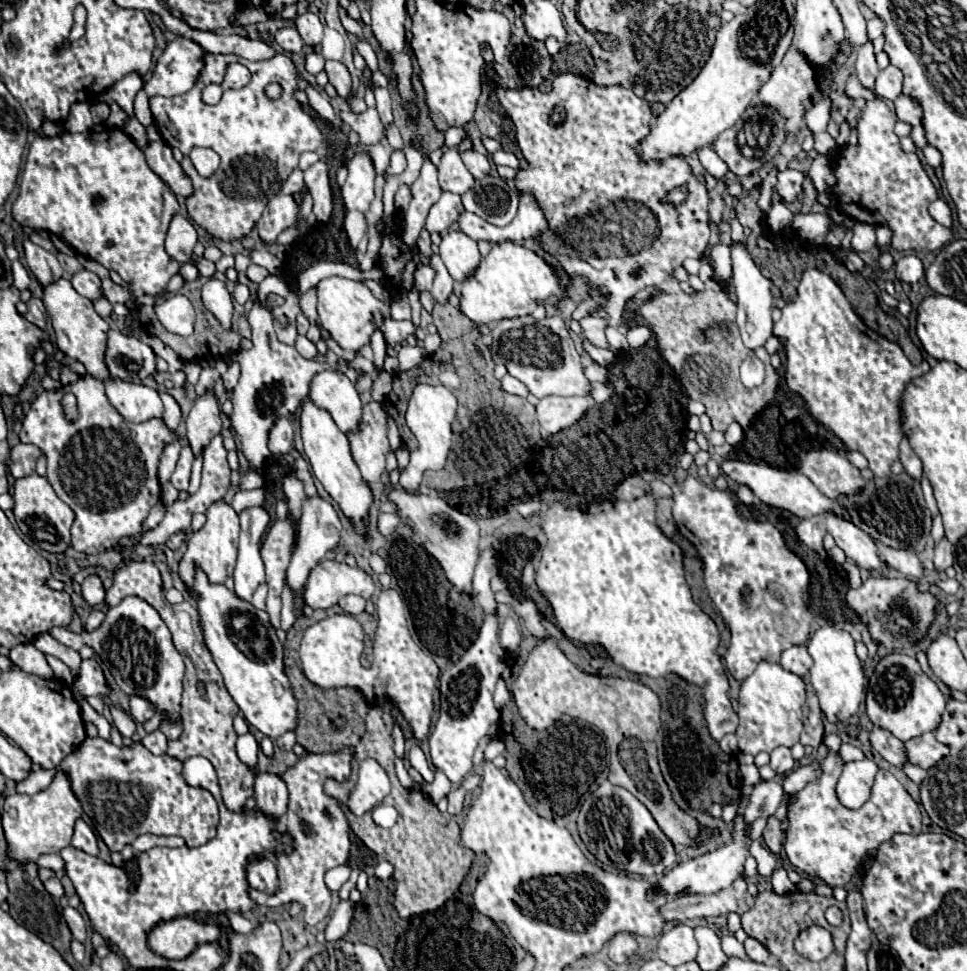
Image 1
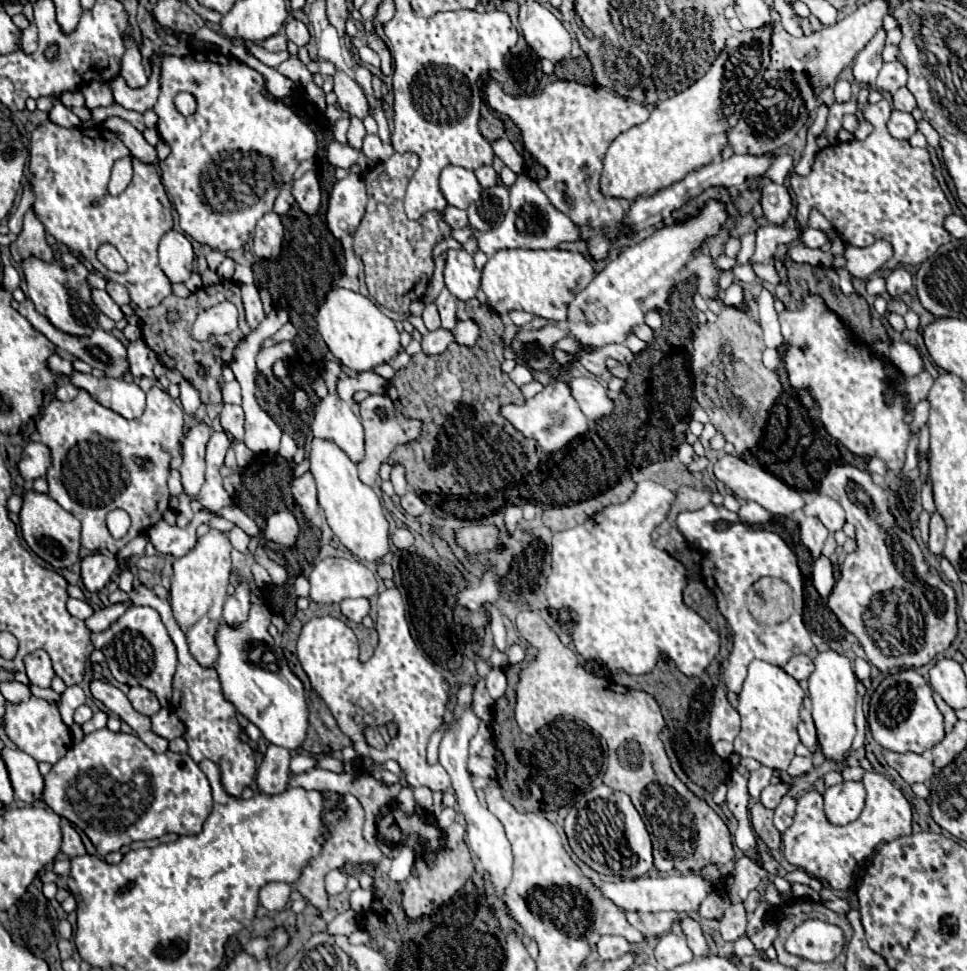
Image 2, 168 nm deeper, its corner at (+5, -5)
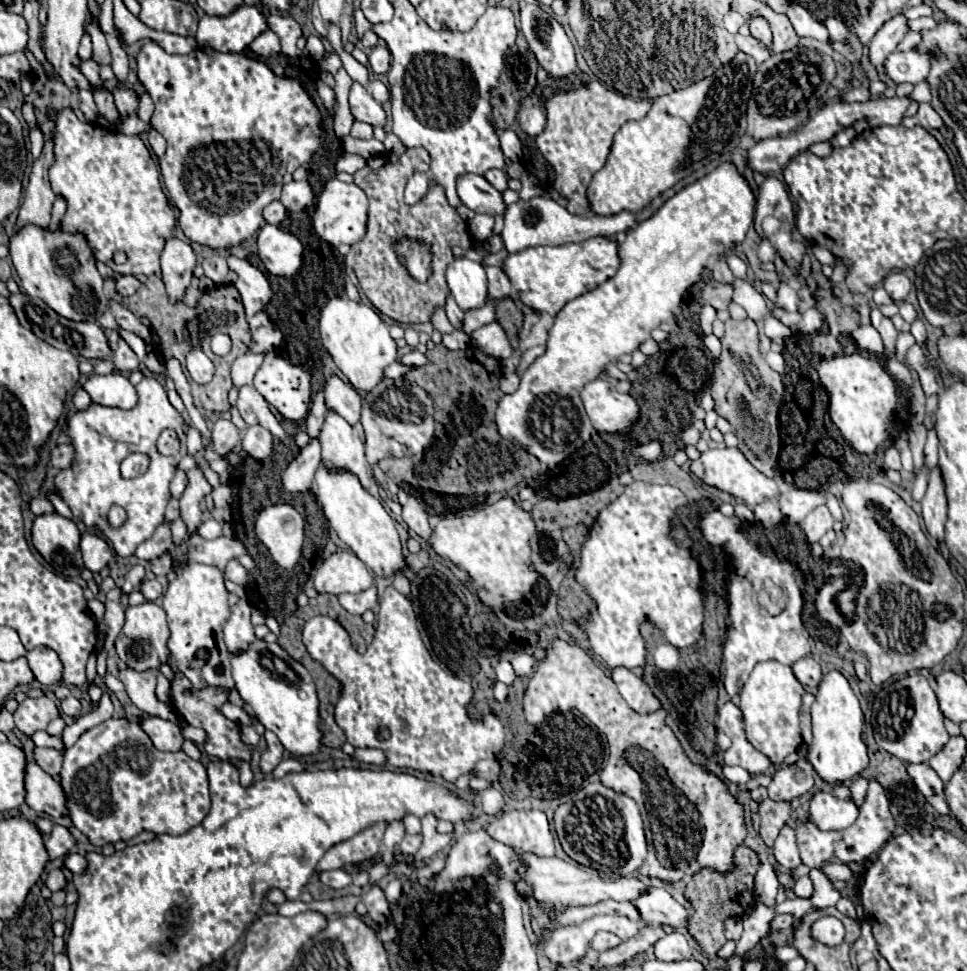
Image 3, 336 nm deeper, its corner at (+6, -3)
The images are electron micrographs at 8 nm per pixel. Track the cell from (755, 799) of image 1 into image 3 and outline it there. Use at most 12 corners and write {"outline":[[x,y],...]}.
{"outline":[[804,760],[778,768],[768,798],[792,800],[812,790],[814,770]]}

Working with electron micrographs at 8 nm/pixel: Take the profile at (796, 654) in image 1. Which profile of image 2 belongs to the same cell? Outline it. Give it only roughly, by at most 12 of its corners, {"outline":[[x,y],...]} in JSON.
{"outline":[[799,654],[783,666],[789,676],[803,682],[813,674],[811,656]]}

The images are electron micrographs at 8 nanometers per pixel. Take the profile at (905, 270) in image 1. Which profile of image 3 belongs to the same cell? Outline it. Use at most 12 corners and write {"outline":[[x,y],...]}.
{"outline":[[892,272],[882,286],[892,300],[904,300],[912,288],[902,272]]}

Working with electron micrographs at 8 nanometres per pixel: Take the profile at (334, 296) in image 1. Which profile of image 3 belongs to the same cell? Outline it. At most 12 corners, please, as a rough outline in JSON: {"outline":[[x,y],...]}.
{"outline":[[346,296],[322,308],[320,338],[356,390],[398,358],[376,310]]}

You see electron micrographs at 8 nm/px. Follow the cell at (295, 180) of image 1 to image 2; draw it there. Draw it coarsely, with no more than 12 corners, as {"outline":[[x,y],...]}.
{"outline":[[289,186],[281,190],[273,212],[285,216],[293,204]]}

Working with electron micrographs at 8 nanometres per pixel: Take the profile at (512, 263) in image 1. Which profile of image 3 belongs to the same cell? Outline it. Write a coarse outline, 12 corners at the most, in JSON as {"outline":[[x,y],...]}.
{"outline":[[616,242],[536,246],[502,270],[520,300],[556,316],[614,276]]}

